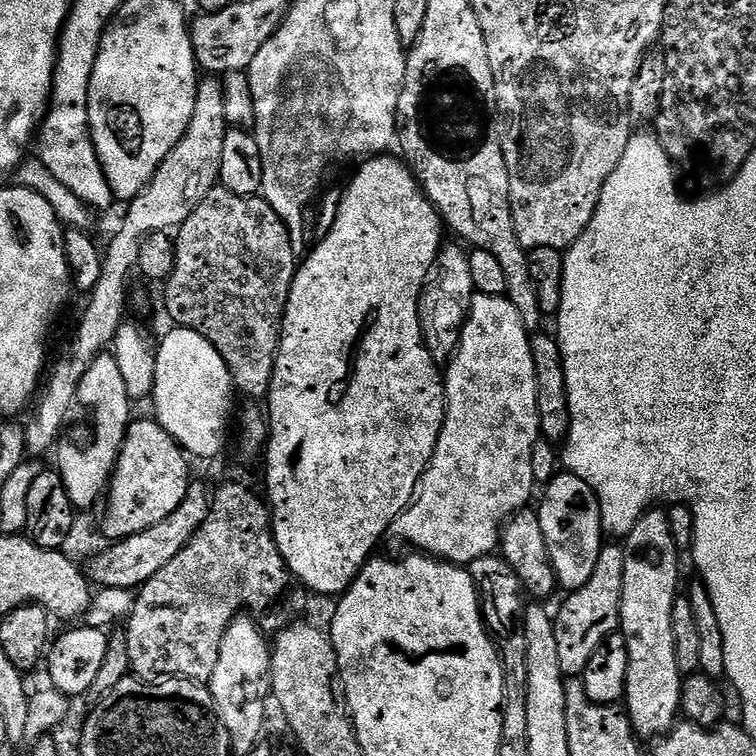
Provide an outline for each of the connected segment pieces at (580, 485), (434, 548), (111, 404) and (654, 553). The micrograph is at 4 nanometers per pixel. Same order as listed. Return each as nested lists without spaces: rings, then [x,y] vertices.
[[[567,470],[554,477],[543,492],[544,501],[538,504],[538,511],[550,562],[556,571],[557,585],[564,590],[586,586],[586,582],[590,582],[590,574],[594,574],[594,566],[598,566],[598,554],[606,536],[598,498],[589,484],[582,482],[575,472]]]
[[[473,295],[472,303],[468,305],[467,317],[460,329],[460,345],[456,347],[456,352],[452,359],[447,361],[444,378],[444,425],[440,431],[440,437],[436,443],[436,449],[432,455],[432,463],[424,472],[424,477],[420,479],[418,495],[409,504],[397,520],[392,523],[390,529],[390,540],[396,544],[409,544],[409,549],[420,554],[435,556],[437,560],[446,560],[450,564],[470,566],[478,558],[493,555],[497,551],[501,531],[513,512],[529,507],[532,496],[532,488],[537,487],[534,478],[534,466],[530,466],[532,448],[536,441],[541,439],[540,419],[538,418],[538,386],[534,378],[534,354],[532,353],[532,336],[530,329],[522,322],[518,310],[508,300],[507,295],[483,296]]]
[[[105,354],[99,356],[86,370],[76,395],[77,405],[88,415],[92,425],[89,428],[76,428],[65,431],[60,437],[55,449],[55,471],[59,472],[66,490],[70,494],[72,507],[77,510],[92,508],[101,503],[102,495],[107,491],[116,468],[118,454],[122,450],[122,442],[128,433],[128,426],[134,419],[133,400],[126,394],[126,382],[118,371],[115,356]]]
[[[667,511],[645,512],[642,518],[638,518],[634,530],[630,530],[622,547],[626,570],[622,574],[618,631],[626,638],[626,650],[630,658],[623,703],[637,737],[663,738],[676,727],[681,715],[682,683],[678,662],[674,658],[674,602],[681,591],[681,553],[674,546],[674,538],[670,538]]]

